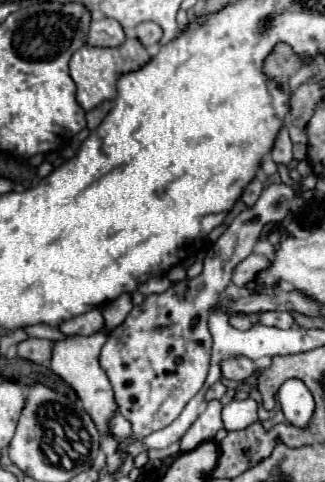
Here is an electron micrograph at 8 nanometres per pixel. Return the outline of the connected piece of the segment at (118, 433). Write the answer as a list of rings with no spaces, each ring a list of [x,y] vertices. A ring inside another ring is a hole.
[[[116,414],[116,416],[112,418],[112,422],[110,422],[110,432],[112,432],[116,438],[126,440],[126,438],[130,438],[130,422],[128,422],[122,414]]]

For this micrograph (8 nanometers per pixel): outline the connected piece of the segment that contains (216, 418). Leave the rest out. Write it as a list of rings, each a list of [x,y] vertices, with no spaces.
[[[212,400],[206,404],[206,410],[198,416],[198,420],[190,426],[190,430],[180,440],[182,452],[194,450],[198,444],[202,444],[206,440],[214,440],[216,432],[222,428],[220,410],[222,410],[222,404],[218,400]]]

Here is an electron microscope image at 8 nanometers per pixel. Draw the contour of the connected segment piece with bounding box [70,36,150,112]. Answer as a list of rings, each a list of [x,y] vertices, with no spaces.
[[[130,36],[122,46],[118,48],[94,48],[94,46],[82,46],[76,50],[70,58],[70,76],[76,82],[76,100],[78,104],[88,112],[94,106],[102,104],[104,100],[114,100],[118,90],[116,82],[120,78],[120,72],[132,72],[144,66],[150,60],[148,52],[142,48],[142,44]]]

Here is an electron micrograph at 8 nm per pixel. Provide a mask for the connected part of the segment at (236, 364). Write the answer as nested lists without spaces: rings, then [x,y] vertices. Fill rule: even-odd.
[[[236,356],[236,358],[222,360],[220,370],[222,370],[222,376],[224,376],[224,378],[242,382],[242,380],[246,380],[248,376],[252,376],[252,374],[256,372],[256,364],[254,364],[250,358]]]

